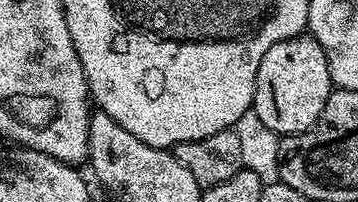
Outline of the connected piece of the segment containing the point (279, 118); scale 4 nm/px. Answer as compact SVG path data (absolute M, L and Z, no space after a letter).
M309 34L293 36L287 40L276 42L260 58L260 70L256 70L256 90L254 91L254 102L252 109L259 116L260 121L278 134L279 137L291 136L293 132L308 130L320 118L324 110L324 102L328 102L332 85L330 83L330 71L328 70L328 58L314 37Z

